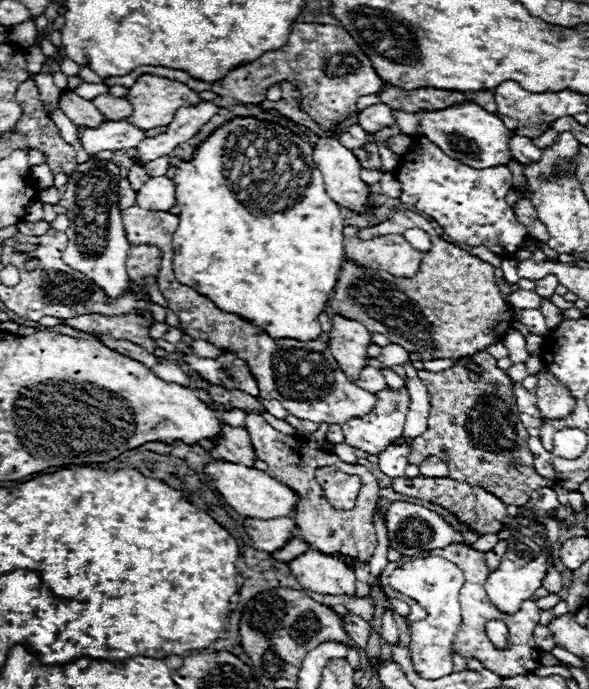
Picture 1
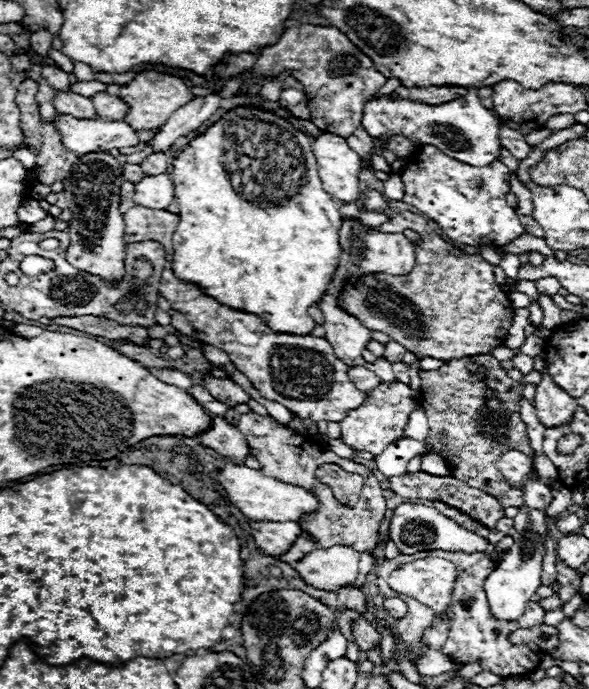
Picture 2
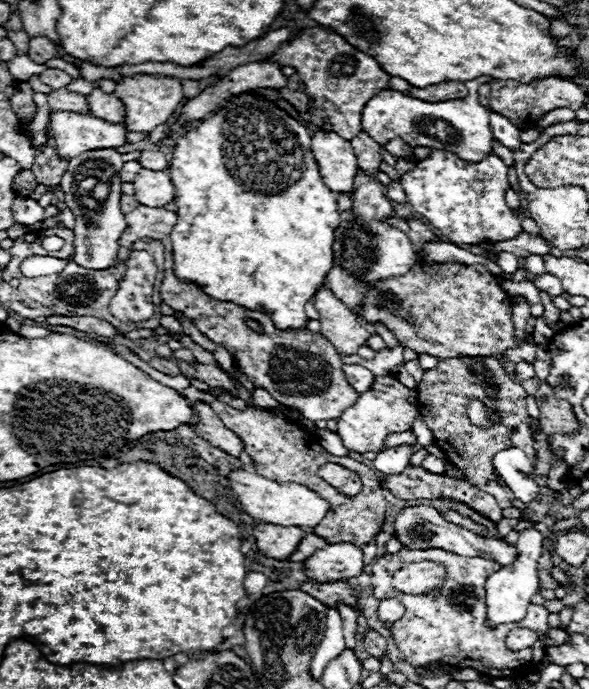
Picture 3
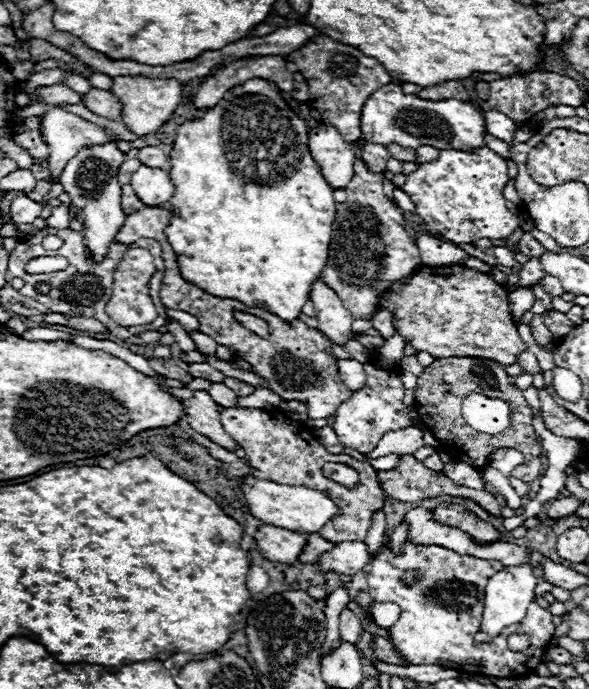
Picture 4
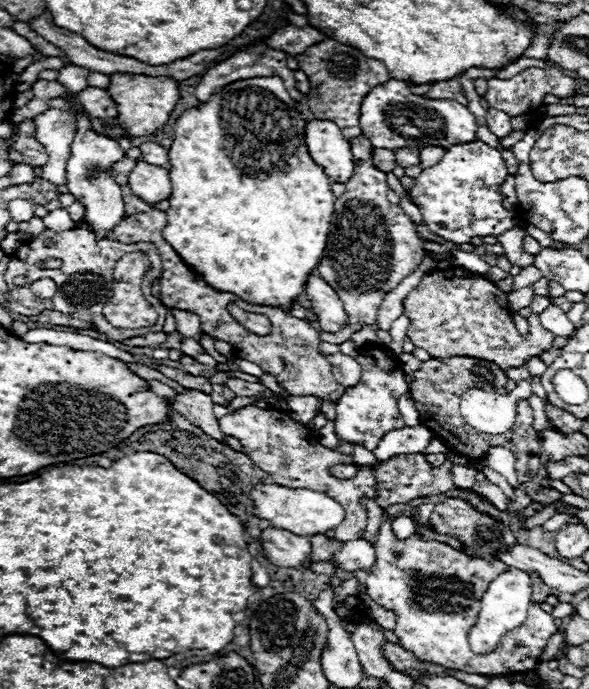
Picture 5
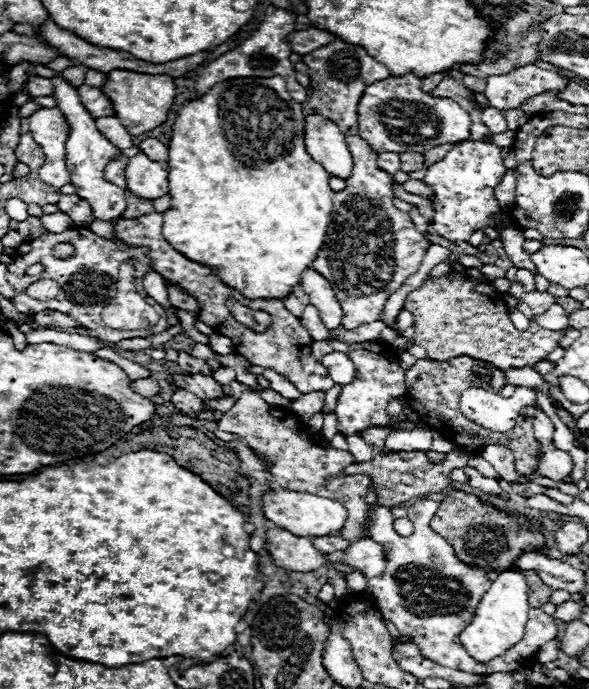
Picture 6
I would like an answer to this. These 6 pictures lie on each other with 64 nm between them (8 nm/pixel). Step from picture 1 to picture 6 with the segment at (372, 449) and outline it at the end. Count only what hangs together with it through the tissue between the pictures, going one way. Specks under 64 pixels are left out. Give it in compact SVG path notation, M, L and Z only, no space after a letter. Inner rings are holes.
M372 340L372 342L364 342L364 344L352 344L350 360L354 362L358 374L354 378L352 384L342 386L342 392L338 396L338 404L336 404L336 418L338 418L338 432L348 436L348 434L362 434L364 430L372 428L372 426L388 426L388 424L396 424L398 420L388 416L386 406L390 402L390 398L398 398L404 396L406 392L406 374L398 364L398 356L390 354L388 346L384 342Z

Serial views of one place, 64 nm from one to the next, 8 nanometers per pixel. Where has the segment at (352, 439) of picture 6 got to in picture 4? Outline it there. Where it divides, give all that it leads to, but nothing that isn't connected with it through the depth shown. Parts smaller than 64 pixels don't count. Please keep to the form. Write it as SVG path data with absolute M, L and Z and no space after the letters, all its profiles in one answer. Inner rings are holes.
M388 454L388 456L380 456L376 460L370 460L370 464L376 468L376 470L390 470L390 468L396 468L400 464L400 454Z

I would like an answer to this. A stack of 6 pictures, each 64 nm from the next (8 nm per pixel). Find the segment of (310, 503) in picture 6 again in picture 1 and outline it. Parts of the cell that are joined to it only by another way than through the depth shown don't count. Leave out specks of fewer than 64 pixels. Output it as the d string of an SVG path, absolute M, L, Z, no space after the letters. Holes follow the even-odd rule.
M208 462L204 466L204 474L212 482L212 486L222 494L224 502L242 516L262 518L262 520L288 518L296 510L298 494L292 492L286 484L278 482L276 478L270 478L262 470L248 468L242 464L232 464L232 462Z

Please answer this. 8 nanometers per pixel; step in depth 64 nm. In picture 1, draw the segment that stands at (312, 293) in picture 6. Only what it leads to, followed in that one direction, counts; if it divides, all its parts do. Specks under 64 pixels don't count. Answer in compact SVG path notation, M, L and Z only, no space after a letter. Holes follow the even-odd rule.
M334 316L330 332L330 350L340 364L346 378L356 382L362 368L366 366L366 348L370 346L370 332L354 320Z

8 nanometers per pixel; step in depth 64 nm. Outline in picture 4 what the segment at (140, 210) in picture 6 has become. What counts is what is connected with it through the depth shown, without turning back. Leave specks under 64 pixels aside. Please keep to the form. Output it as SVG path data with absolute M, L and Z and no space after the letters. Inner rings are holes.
M124 184L124 186L122 186L122 208L124 208L124 212L136 212L136 210L140 210L142 206L144 206L144 204L136 198L132 186L130 186L130 184Z

